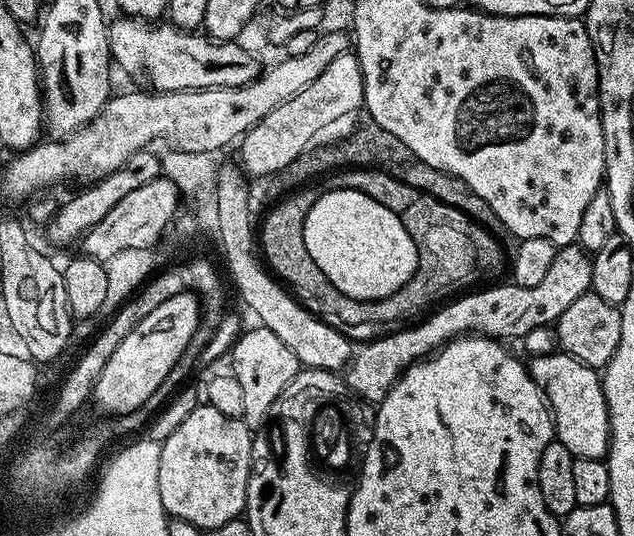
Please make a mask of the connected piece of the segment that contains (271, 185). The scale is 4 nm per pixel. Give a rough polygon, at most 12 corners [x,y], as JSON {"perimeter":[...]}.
{"perimeter":[[367,119],[265,181],[270,202],[328,172],[377,168],[495,234],[492,206]]}

